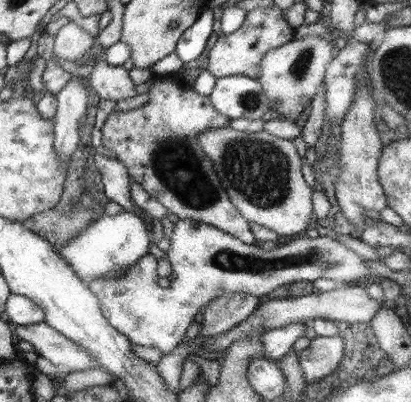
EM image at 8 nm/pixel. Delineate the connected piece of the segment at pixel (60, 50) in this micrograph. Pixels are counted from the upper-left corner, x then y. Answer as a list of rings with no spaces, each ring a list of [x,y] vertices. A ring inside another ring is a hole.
[[[71,21],[59,28],[53,41],[53,55],[74,63],[79,62],[85,52],[87,53],[96,42],[95,37],[84,32]]]

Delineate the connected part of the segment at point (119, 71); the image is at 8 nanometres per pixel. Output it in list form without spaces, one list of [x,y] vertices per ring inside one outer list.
[[[105,62],[95,64],[89,73],[89,86],[102,100],[117,102],[137,94],[135,84],[122,66],[111,66]]]

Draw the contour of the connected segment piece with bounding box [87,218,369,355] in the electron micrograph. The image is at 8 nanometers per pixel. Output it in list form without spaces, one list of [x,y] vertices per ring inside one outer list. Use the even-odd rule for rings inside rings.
[[[178,218],[175,224],[168,228],[168,238],[169,262],[173,276],[169,287],[162,288],[157,284],[156,260],[149,253],[141,256],[119,279],[95,279],[87,282],[89,290],[97,296],[101,314],[111,327],[119,331],[132,345],[155,348],[163,355],[169,354],[171,349],[181,342],[187,326],[194,321],[195,314],[198,314],[205,304],[209,304],[211,298],[223,296],[227,292],[241,292],[259,297],[282,284],[291,284],[299,280],[313,282],[317,278],[329,278],[338,285],[348,285],[353,284],[361,276],[369,276],[369,269],[363,265],[361,256],[336,238],[331,238],[331,235],[309,238],[303,233],[294,236],[280,247],[250,245],[207,223]]]

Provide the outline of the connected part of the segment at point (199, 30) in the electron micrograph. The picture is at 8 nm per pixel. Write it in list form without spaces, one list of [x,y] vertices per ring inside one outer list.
[[[205,9],[199,17],[185,30],[175,46],[174,52],[183,64],[197,60],[212,35],[213,14],[211,9]]]

